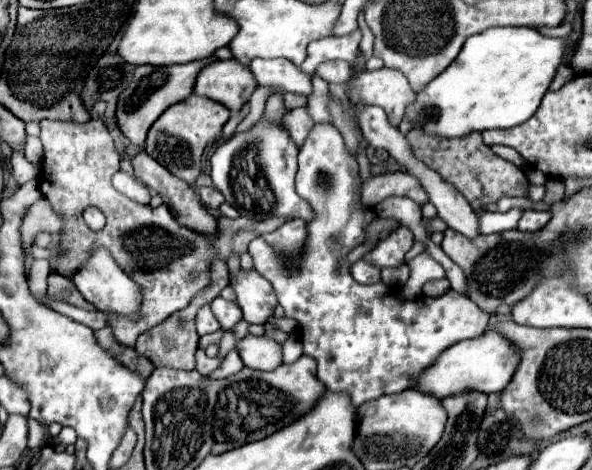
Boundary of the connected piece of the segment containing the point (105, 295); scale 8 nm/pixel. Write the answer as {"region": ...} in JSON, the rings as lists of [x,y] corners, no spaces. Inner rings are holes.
{"region":[[[98,248],[92,253],[91,257],[69,277],[75,289],[89,301],[93,303],[99,311],[109,311],[117,315],[129,315],[139,311],[141,307],[141,287],[135,283],[111,257],[105,248]]]}

